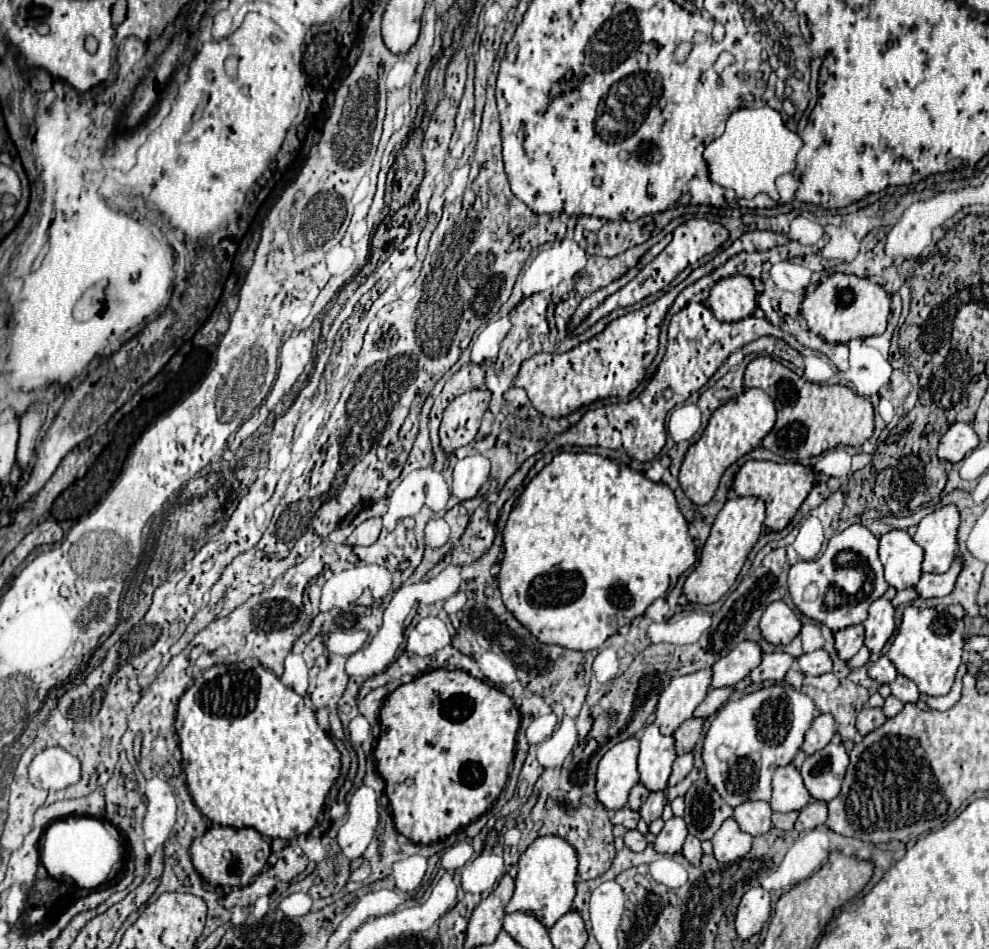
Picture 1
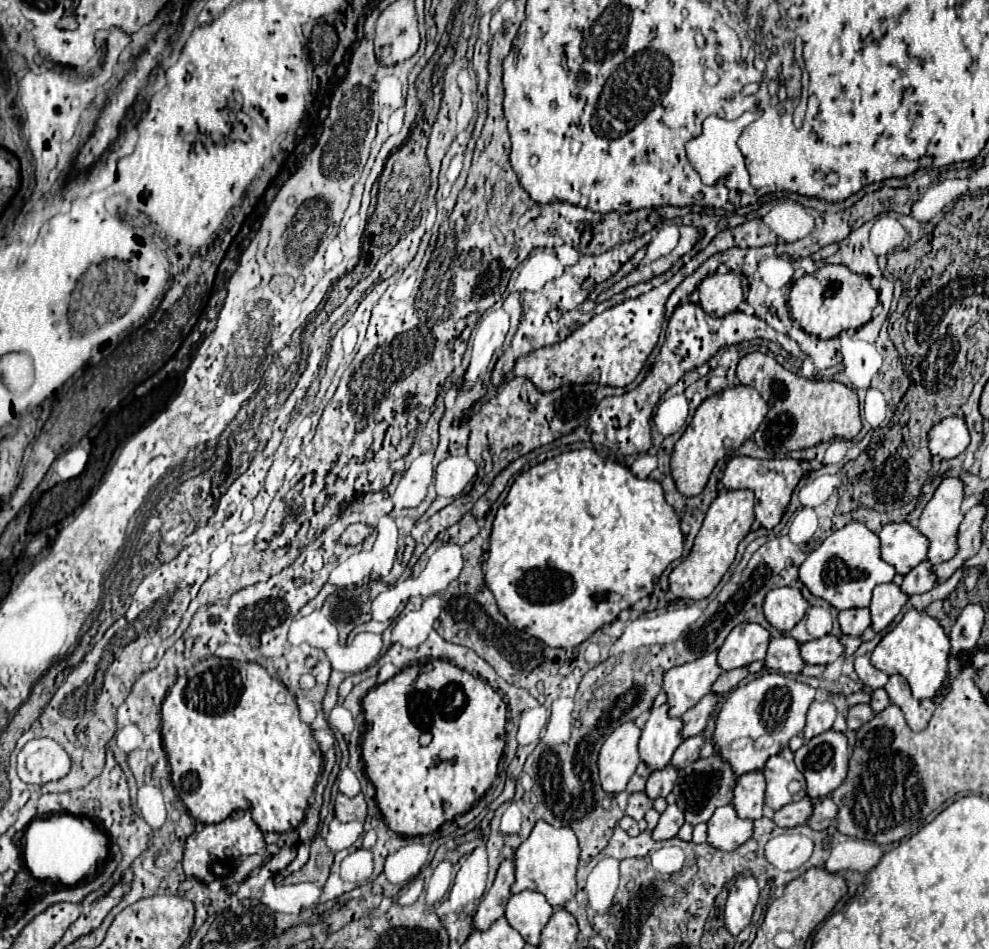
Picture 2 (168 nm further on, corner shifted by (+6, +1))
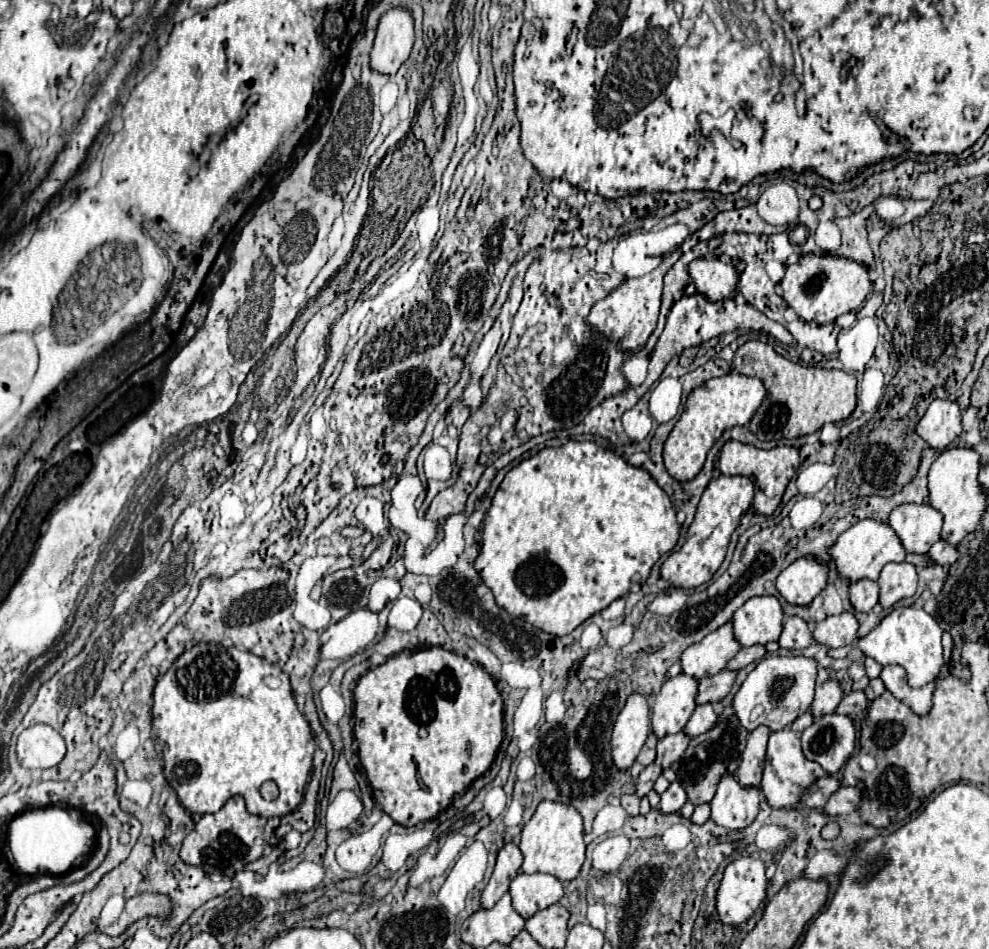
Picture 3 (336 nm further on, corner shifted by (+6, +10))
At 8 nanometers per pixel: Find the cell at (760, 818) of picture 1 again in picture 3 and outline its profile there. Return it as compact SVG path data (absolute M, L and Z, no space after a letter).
M763 726L755 728L755 732L749 734L747 748L745 748L745 752L741 756L741 764L737 768L737 780L745 788L761 786L767 738L769 738L769 728L763 728Z

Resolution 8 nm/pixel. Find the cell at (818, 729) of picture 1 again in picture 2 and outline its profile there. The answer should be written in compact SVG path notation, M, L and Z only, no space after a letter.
M813 701L807 713L807 725L803 731L805 741L809 741L815 735L821 735L833 727L835 721L835 705L831 701Z

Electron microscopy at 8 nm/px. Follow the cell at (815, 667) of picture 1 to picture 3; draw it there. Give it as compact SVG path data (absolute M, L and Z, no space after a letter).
M843 612L843 614L829 616L823 622L817 622L813 626L813 638L817 644L823 644L827 648L839 648L855 642L857 628L859 624L855 616L849 612Z

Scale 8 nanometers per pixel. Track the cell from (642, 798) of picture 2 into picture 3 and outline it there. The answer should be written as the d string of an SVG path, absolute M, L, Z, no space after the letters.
M649 764L649 766L639 774L639 778L637 778L637 782L635 782L635 786L637 786L635 794L637 794L639 798L645 798L645 796L653 790L653 784L655 784L655 780L657 780L659 776L661 776L659 768L655 768L655 764Z

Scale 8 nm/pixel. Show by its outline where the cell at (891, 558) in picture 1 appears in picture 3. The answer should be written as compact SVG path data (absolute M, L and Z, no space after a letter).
M901 504L887 522L899 536L905 552L925 554L937 540L943 524L943 516L929 504Z

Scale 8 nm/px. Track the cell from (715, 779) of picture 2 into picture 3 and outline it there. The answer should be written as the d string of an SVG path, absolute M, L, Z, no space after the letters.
M731 716L727 722L719 724L717 728L705 732L703 736L697 736L689 742L689 748L685 750L683 758L677 764L677 782L685 788L687 798L693 806L709 804L715 796L715 790L717 790L717 784L721 782L721 778L725 774L735 774L741 754L747 744L747 734L749 732L739 724L739 720L735 720L735 716Z

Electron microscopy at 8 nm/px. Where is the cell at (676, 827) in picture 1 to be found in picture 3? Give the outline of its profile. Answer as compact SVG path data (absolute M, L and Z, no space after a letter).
M673 782L673 784L661 794L661 806L659 806L659 810L661 810L663 814L675 814L675 812L679 812L679 810L683 808L685 802L687 802L687 796L685 796L681 784L679 784L679 782Z

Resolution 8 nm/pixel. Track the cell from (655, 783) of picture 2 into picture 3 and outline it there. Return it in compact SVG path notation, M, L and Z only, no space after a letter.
M679 732L675 736L665 736L663 740L657 742L657 758L655 758L655 764L661 770L671 768L683 756L683 752L687 750L687 744L689 744L689 736L685 736L683 732Z

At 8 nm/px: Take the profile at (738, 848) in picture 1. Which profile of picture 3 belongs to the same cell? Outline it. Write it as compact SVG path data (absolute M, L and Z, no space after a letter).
M735 774L723 776L715 792L715 798L711 800L711 820L729 830L743 830L755 820L757 810L759 810L759 790L739 786L739 782L735 780Z

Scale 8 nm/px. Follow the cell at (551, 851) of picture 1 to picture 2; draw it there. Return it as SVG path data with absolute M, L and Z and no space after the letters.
M537 821L531 835L517 847L515 851L515 883L511 887L513 893L521 893L525 889L541 891L553 907L565 905L577 891L575 871L579 863L579 843L571 829L553 827L547 821Z

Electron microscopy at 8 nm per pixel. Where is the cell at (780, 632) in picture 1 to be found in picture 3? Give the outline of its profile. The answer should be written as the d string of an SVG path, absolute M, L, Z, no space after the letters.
M799 558L779 574L775 586L779 596L791 606L807 606L825 588L825 584L827 584L827 566L817 564L813 558Z

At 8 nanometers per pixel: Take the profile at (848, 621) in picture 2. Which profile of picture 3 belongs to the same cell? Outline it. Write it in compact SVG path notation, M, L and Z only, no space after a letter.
M859 580L849 586L849 600L857 612L871 612L871 608L877 604L879 598L879 586L871 580Z

